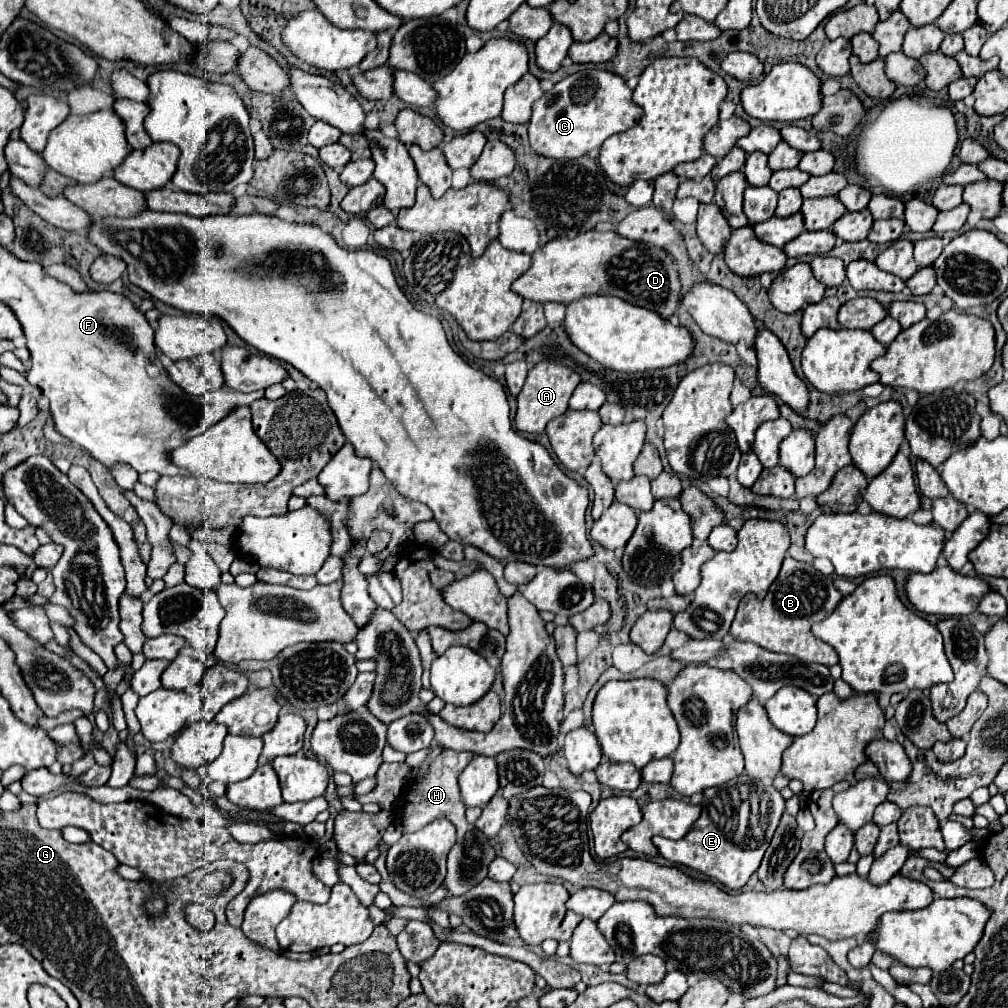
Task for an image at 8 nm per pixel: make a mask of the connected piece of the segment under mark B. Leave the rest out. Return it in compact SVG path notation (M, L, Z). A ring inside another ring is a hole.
M785 557L779 577L769 587L765 599L757 599L755 595L745 595L739 603L735 621L729 629L731 639L737 641L751 641L759 647L773 651L773 653L791 653L809 663L821 665L837 665L839 657L833 647L815 639L811 635L811 625L815 621L825 619L833 613L837 603L841 601L841 593L835 589L831 577L821 575L807 563L795 561L793 557Z

